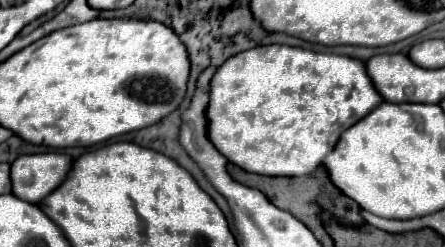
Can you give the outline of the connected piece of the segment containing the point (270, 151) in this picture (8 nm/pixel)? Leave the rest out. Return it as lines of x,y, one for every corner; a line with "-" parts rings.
259,45
251,51
243,51
239,55
233,55
231,59
227,59
211,77
209,83
209,105
207,105
207,137
209,141
215,145
215,149
227,157
227,161
235,163
237,167
249,171
249,173
257,173
257,175
269,175
269,177
297,177
297,175
309,175
311,171
315,171
315,167
321,165
323,157
335,147
335,139
341,137
341,133
355,125
355,121
363,119
367,113
371,113
371,109
375,109
375,105
379,105
379,93
375,93
375,87
371,85
371,79
367,79
367,71
365,71
365,63
347,55
335,55
335,53
315,53
309,49
301,49
301,47
289,47
289,45

